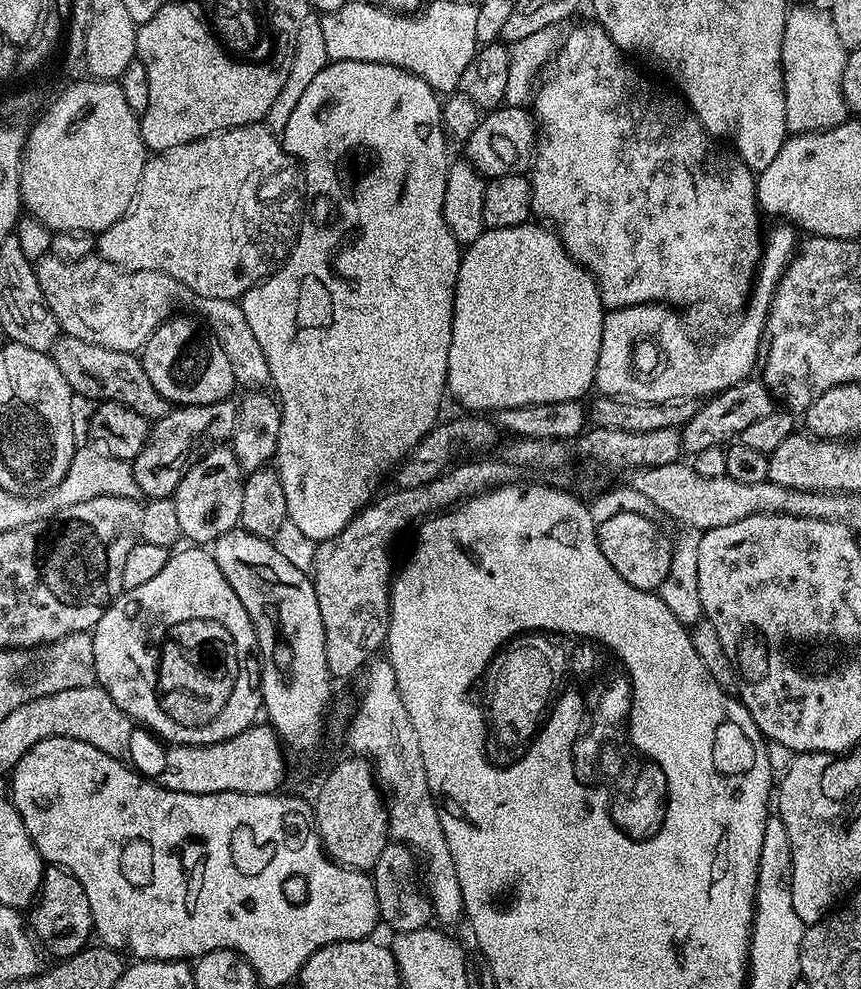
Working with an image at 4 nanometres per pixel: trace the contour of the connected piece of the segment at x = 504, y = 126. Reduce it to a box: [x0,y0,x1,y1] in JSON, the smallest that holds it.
[463,106,538,176]

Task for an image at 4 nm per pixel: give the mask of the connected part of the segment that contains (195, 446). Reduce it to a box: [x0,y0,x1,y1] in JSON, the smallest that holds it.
[131,399,236,498]

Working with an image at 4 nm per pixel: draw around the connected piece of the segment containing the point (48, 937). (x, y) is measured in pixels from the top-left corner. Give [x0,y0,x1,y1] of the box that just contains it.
[30,867,93,958]

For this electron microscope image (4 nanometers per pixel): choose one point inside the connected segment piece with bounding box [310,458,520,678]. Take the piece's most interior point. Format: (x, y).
(352, 573)

